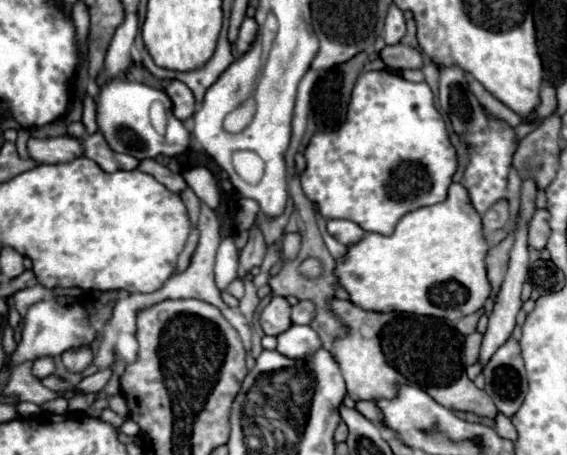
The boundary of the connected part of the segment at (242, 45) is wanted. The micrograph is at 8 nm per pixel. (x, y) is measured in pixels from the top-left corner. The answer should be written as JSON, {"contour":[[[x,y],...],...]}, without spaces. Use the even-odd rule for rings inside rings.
{"contour":[[[246,17],[242,21],[242,25],[240,25],[240,33],[238,33],[238,39],[236,39],[236,51],[238,51],[238,55],[244,55],[248,51],[248,47],[256,39],[256,33],[258,33],[256,21],[250,19],[250,17]]]}

